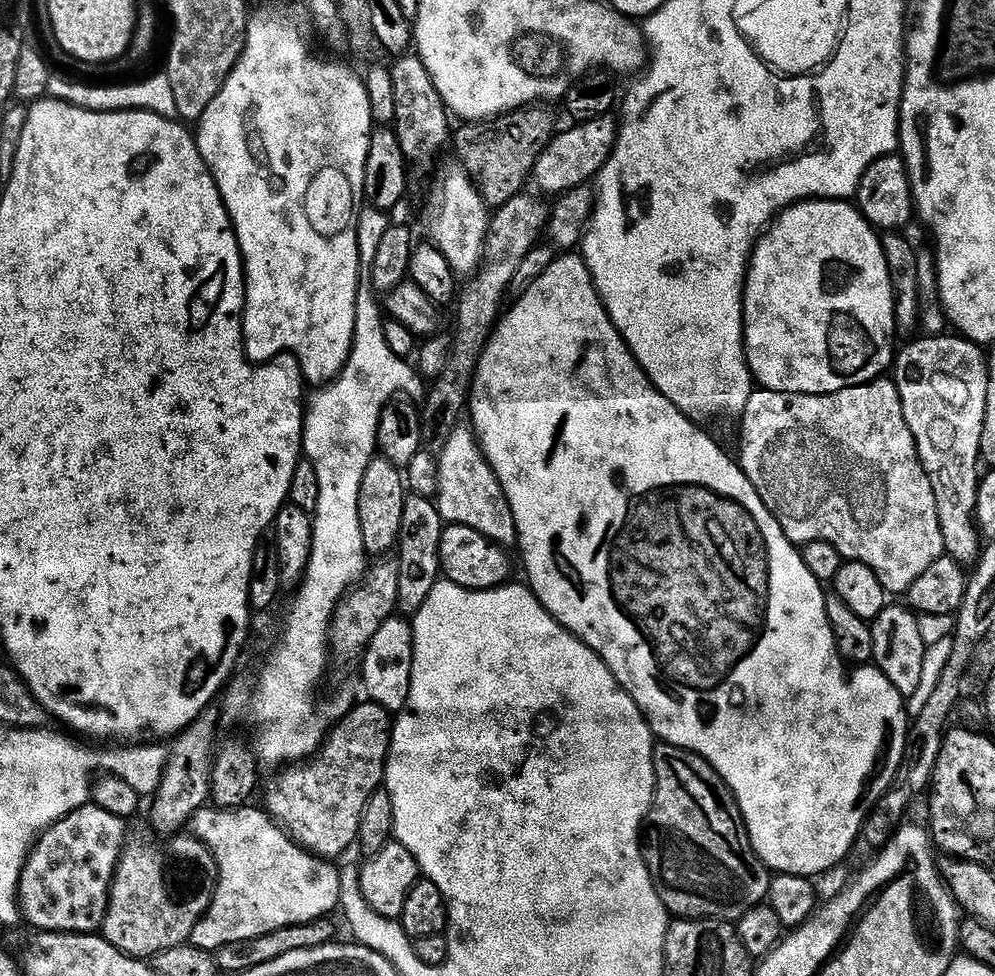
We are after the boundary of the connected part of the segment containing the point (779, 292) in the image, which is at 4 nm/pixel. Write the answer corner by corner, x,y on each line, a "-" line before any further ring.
804,200
801,204
784,209
772,221
768,231
761,236
755,250
752,251
752,261
748,263
748,279
744,281
744,346
748,349
748,365
755,383
761,389
786,394
821,396
883,377
887,373
884,371
887,368
889,371
894,364
894,349
897,347
896,328
898,329
896,292
892,287
883,242
877,229
869,224
855,203
846,200

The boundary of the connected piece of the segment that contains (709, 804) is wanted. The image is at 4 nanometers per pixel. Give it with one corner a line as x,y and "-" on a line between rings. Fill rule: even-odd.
663,742
656,744
656,793
652,799
652,823
656,826
656,848
660,851
660,872
658,868
658,887
660,897
664,907
668,909
673,917
685,920
726,920
729,922
739,921
741,916
745,916
750,910
754,910
758,905
765,903
768,898
768,891
772,885
773,873
758,858
754,846
750,842
748,827
744,824
744,815
738,806
736,796
728,788
728,783
696,752
687,752
685,748
679,748
673,744

